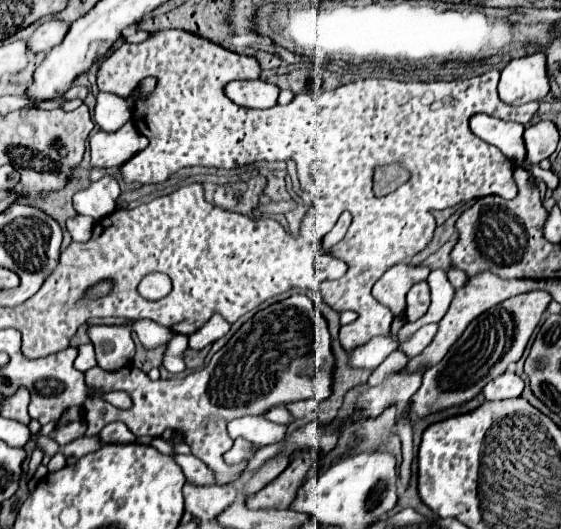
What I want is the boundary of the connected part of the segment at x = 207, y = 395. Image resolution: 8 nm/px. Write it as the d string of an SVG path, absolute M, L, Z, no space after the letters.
M294 295L258 311L220 351L216 351L202 373L192 373L176 381L150 381L144 371L124 367L134 359L130 327L94 325L88 329L88 335L94 343L97 365L108 371L102 371L100 367L86 371L86 385L98 393L126 391L132 397L132 407L116 409L100 397L88 397L82 403L84 421L88 425L86 435L98 435L100 429L112 421L126 423L136 437L160 437L166 429L172 429L182 433L192 455L212 469L218 485L236 481L248 465L246 461L238 465L228 465L224 461L224 453L234 443L226 433L228 421L244 415L264 415L276 405L312 399L316 395L318 399L324 399L332 393L332 373L336 365L332 355L332 337L328 333L326 319L316 319L314 305L306 295Z

